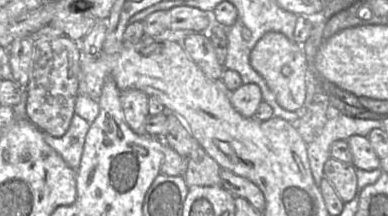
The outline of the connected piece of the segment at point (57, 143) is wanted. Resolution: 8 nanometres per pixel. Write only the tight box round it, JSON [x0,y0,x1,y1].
[42,114,90,171]

